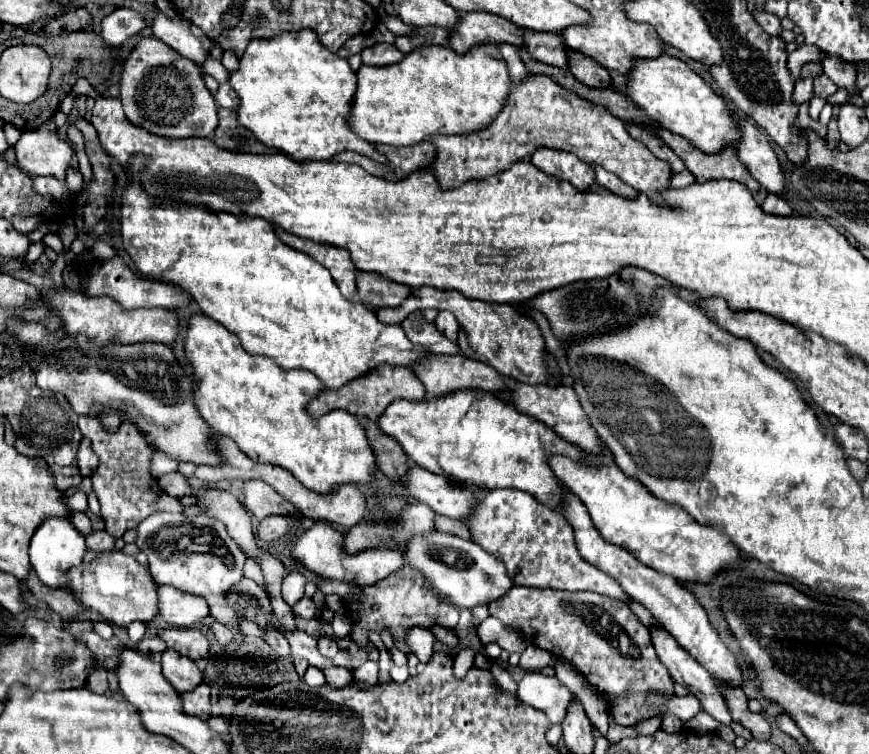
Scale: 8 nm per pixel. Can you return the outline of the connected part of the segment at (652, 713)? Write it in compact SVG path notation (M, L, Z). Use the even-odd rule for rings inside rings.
M515 585L505 597L501 597L497 603L489 603L489 613L503 621L505 625L517 627L523 637L529 639L531 645L537 645L541 649L547 649L553 653L553 657L567 661L573 665L587 683L607 701L609 713L615 719L615 723L633 727L645 719L663 715L663 707L653 707L647 701L647 693L659 693L659 695L673 695L673 679L667 671L667 667L655 657L655 647L651 641L651 631L639 623L635 613L629 609L629 605L609 599L605 595L593 593L593 591L559 591L559 589L539 589L539 587L523 587ZM621 635L629 637L629 647L621 651Z

